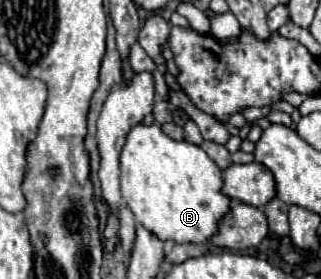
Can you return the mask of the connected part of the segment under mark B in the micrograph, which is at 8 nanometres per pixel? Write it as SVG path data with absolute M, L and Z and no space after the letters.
M136 124L124 144L120 156L120 182L122 182L122 200L132 210L138 224L148 232L156 234L162 242L174 240L176 244L204 244L212 234L216 234L220 220L230 210L230 198L222 194L222 170L210 160L210 156L190 142L176 142L168 138L158 124L142 126Z

